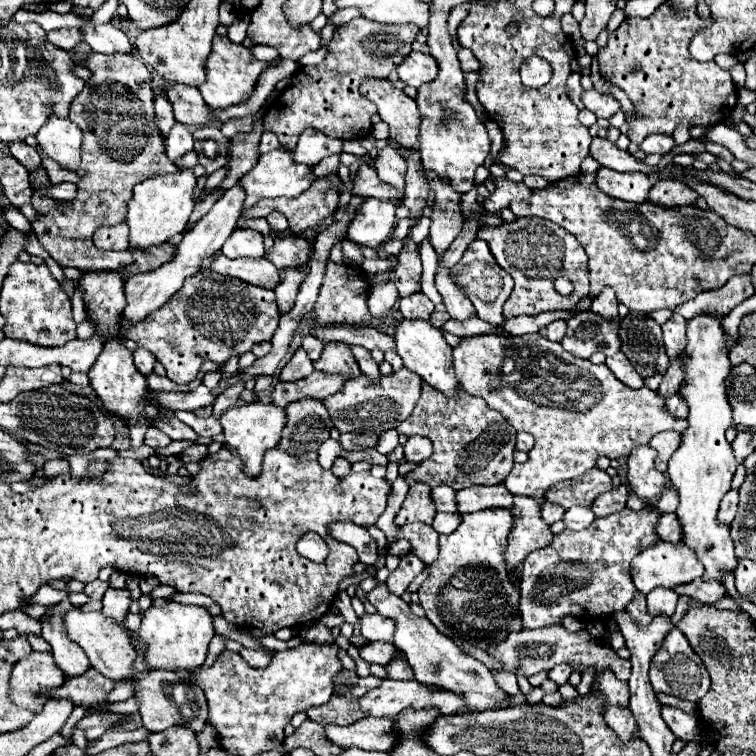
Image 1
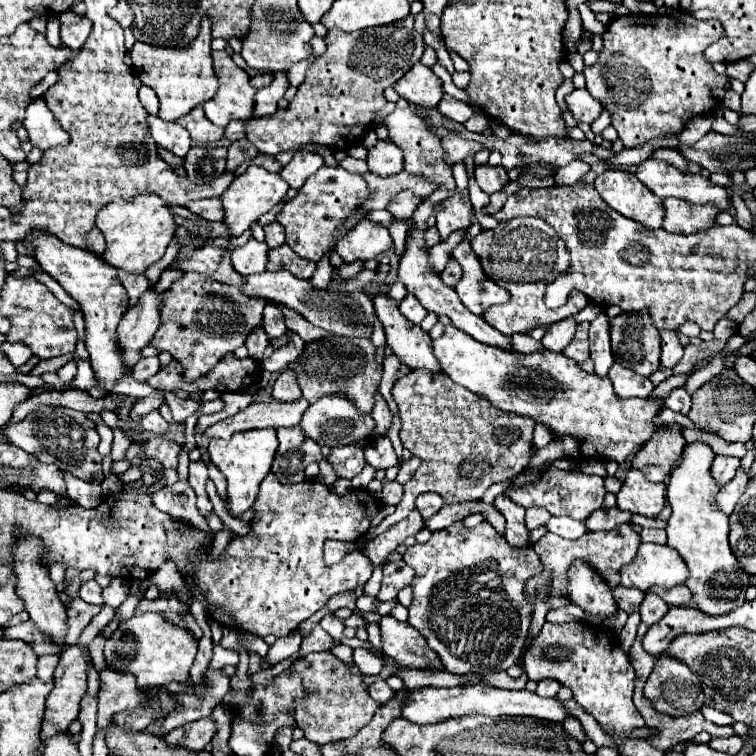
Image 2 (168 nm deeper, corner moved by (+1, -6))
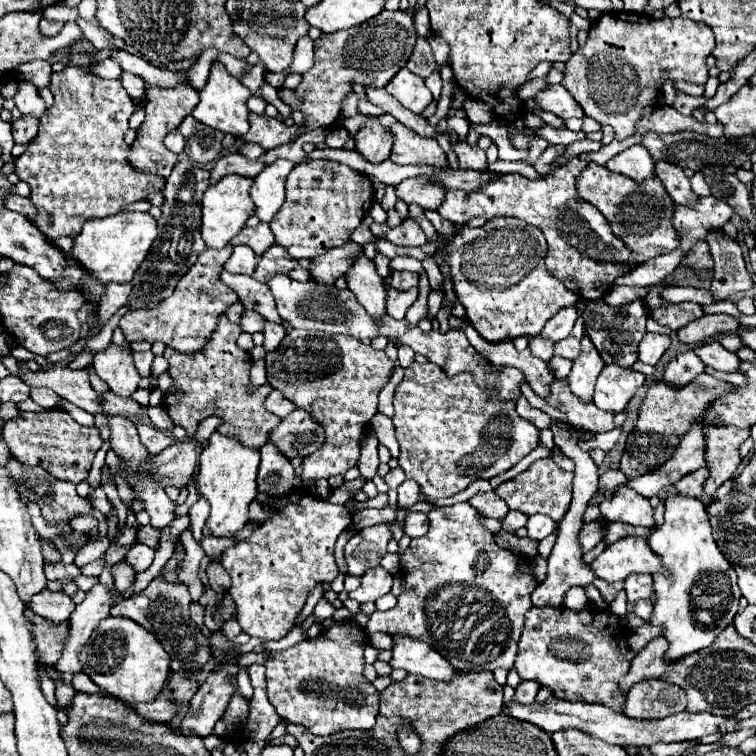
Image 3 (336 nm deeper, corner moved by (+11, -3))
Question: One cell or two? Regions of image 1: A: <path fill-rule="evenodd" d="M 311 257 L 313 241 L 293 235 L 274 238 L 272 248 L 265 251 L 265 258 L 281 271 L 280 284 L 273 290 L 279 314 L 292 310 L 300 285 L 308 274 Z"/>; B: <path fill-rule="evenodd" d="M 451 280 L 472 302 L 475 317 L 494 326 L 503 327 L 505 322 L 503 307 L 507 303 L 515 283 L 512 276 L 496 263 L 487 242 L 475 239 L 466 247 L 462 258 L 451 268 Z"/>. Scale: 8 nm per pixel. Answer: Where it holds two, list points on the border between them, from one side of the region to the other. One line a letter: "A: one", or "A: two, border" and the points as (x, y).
A: two, border (308, 265), (287, 267), (281, 271)
B: one

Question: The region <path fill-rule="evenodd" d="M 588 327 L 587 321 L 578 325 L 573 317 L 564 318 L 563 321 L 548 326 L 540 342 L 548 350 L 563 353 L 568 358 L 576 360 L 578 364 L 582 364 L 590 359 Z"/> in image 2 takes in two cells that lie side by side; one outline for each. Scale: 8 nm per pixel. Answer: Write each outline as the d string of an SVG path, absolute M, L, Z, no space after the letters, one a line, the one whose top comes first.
M573 317L554 322L554 324L547 327L546 334L540 342L543 347L552 350L552 352L562 353L567 344L573 339L577 326L578 324L574 322Z
M587 321L582 322L576 327L575 335L571 342L567 344L567 347L563 350L563 355L576 360L578 364L582 364L590 359L590 343L588 339L588 327Z

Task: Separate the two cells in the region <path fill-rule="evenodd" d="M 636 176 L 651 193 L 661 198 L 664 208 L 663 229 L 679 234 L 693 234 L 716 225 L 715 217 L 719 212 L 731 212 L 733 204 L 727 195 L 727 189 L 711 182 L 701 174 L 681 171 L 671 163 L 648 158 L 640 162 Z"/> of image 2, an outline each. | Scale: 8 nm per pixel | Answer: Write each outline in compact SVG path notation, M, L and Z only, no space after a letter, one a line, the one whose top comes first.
M648 158L644 162L640 162L636 170L636 176L643 185L647 186L651 193L656 197L665 200L665 198L675 198L691 202L696 205L712 205L713 208L719 209L721 212L731 212L733 204L727 195L727 189L711 182L709 178L701 174L692 174L688 171L681 171L678 167L671 163L656 161Z
M675 198L662 200L664 208L663 229L679 234L693 234L716 225L719 209L712 205L696 205Z

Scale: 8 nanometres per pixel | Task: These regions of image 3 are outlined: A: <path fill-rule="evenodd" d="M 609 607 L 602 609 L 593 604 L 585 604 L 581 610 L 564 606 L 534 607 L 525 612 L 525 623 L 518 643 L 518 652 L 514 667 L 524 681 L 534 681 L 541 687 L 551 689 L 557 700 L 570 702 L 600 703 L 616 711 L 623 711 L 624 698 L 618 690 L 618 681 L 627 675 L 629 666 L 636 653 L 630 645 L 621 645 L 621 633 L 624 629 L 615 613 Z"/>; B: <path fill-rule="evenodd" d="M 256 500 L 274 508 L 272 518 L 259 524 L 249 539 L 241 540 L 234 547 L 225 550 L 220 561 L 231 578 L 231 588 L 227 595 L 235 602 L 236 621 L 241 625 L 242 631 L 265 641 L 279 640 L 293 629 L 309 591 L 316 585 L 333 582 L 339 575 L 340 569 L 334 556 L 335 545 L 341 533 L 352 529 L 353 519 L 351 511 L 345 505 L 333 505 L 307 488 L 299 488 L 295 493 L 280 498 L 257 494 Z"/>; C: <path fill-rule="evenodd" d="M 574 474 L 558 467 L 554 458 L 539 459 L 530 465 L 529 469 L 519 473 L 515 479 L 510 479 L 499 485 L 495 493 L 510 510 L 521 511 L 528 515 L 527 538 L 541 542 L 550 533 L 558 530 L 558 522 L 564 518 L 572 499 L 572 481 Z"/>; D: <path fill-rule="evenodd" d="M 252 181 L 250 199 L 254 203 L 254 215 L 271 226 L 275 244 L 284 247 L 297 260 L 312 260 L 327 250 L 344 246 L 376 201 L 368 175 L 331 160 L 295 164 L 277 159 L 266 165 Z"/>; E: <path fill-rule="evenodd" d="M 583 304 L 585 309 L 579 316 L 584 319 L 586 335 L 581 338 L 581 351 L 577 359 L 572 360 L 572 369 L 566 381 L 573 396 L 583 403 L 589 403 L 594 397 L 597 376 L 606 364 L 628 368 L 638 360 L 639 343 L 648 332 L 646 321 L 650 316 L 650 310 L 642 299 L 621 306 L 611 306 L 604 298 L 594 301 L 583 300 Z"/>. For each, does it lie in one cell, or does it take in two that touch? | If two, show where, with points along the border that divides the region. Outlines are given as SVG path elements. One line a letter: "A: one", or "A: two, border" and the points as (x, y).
A: one
B: one
C: two, border (528, 516), (540, 513), (553, 518), (557, 522)
D: two, border (295, 164), (285, 179), (283, 202), (268, 224)
E: two, border (587, 334), (594, 348), (606, 363)

